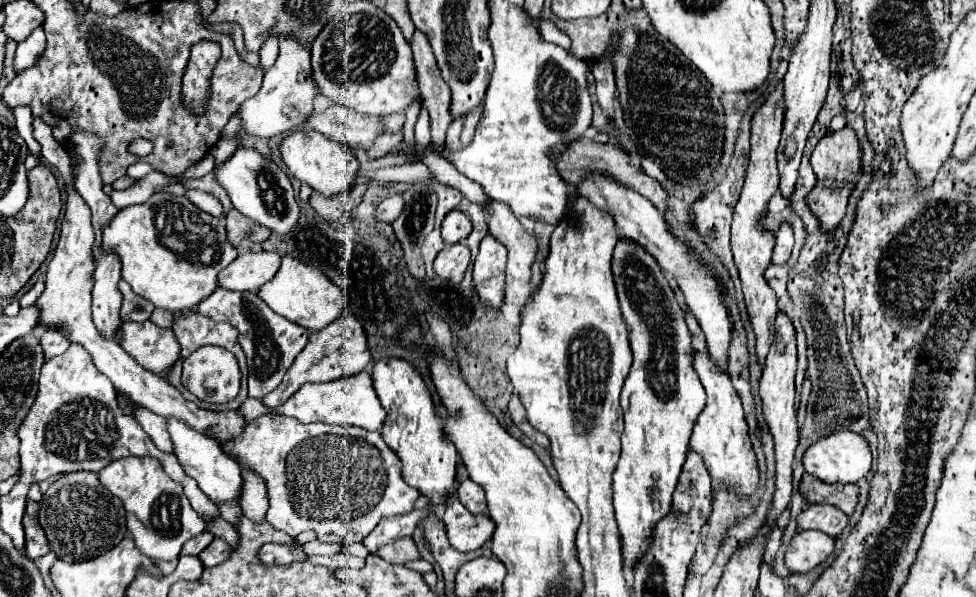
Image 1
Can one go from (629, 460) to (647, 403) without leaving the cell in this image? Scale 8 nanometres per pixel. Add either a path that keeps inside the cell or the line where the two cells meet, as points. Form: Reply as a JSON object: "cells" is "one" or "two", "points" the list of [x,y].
{"cells":"one","points":[[637,431]]}

